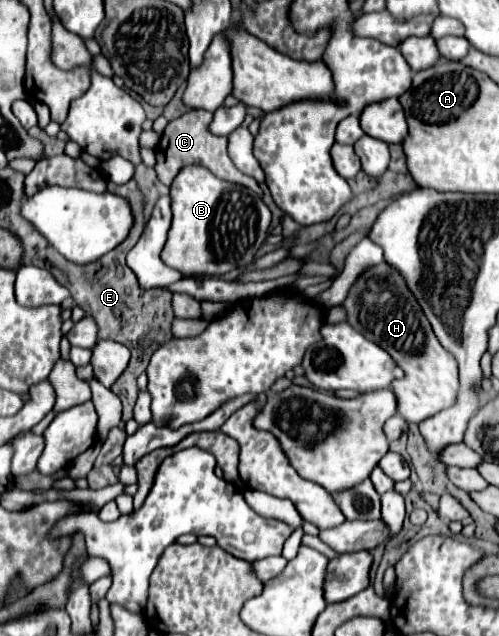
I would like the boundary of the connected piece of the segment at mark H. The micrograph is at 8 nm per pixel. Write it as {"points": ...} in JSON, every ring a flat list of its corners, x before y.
{"points":[[389,263,367,267,351,285,341,307,347,313,347,323,363,333,369,341,385,349,397,365,401,365,405,377,393,381,393,393,397,397,397,415,407,423,419,423,429,415,435,415,455,403,457,397,457,363,449,351,443,349,435,337,427,317,423,315,417,299,401,279,401,273]]}

